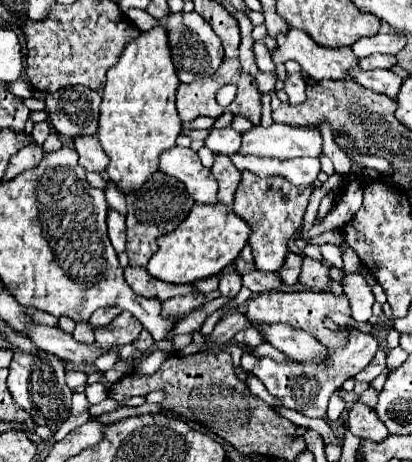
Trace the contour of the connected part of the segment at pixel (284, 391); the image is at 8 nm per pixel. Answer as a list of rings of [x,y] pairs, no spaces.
[[[352,328],[350,332],[350,342],[348,346],[340,348],[340,350],[328,350],[330,352],[330,362],[328,366],[308,366],[304,362],[274,362],[270,358],[260,358],[258,364],[254,366],[254,374],[262,380],[262,384],[266,386],[266,390],[280,400],[280,404],[284,408],[302,412],[308,418],[326,418],[326,408],[328,408],[328,400],[334,394],[334,390],[338,386],[344,384],[344,380],[348,380],[350,376],[356,376],[370,364],[370,360],[374,358],[378,350],[378,342],[372,334],[364,334],[356,328]]]

